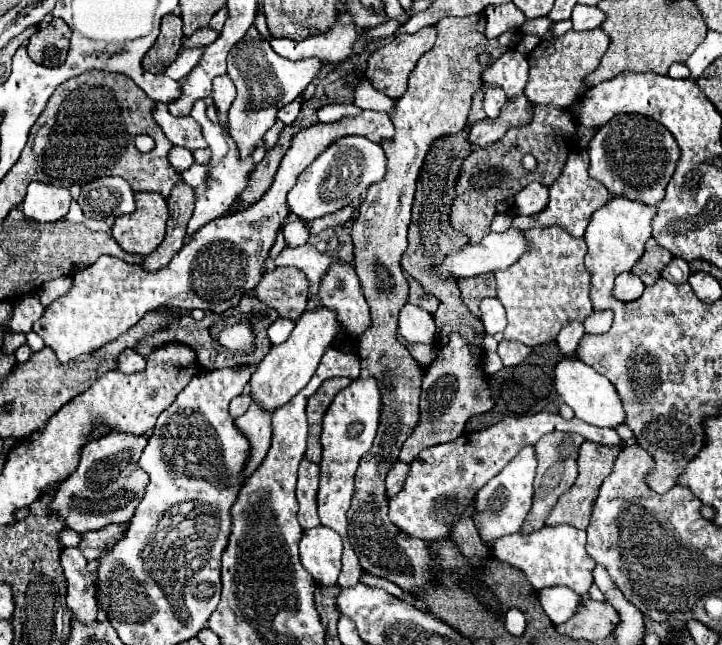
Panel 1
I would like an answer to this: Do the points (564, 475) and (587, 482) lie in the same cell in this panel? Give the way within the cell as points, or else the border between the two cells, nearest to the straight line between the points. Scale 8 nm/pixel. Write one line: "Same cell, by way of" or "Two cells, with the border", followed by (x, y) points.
Two cells, with the border (545, 526), (545, 520), (552, 512), (558, 497), (566, 493), (576, 482), (579, 450), (585, 440)

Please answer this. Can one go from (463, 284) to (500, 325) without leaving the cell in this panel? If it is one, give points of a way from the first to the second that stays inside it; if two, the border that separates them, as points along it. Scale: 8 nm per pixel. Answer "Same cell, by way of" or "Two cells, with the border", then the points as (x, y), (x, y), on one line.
Two cells, with the border (479, 317), (480, 301), (482, 299), (485, 299), (486, 297), (497, 298)

